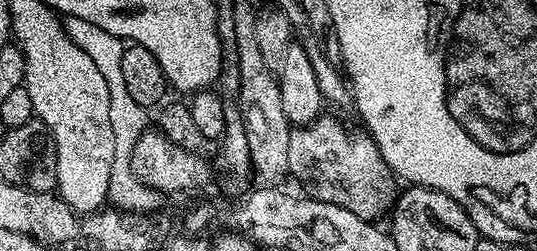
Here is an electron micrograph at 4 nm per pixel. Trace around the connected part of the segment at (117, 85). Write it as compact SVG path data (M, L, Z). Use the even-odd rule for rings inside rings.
M66 17L64 24L68 37L96 63L98 72L104 75L109 94L109 122L112 123L112 132L116 141L118 143L138 141L140 135L144 135L151 128L152 117L146 107L140 106L132 99L131 93L127 90L127 84L124 83L122 64L127 46L124 44L123 38L108 35L108 31L104 31L104 27L96 27L96 23L88 23L85 19Z

